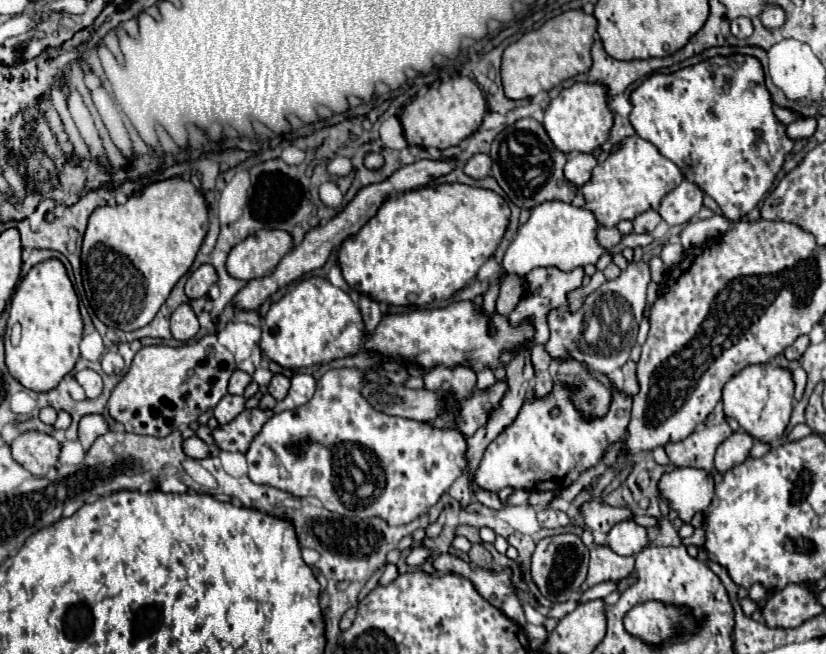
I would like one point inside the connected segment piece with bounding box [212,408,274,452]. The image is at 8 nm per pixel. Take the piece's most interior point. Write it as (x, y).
(235, 436)

